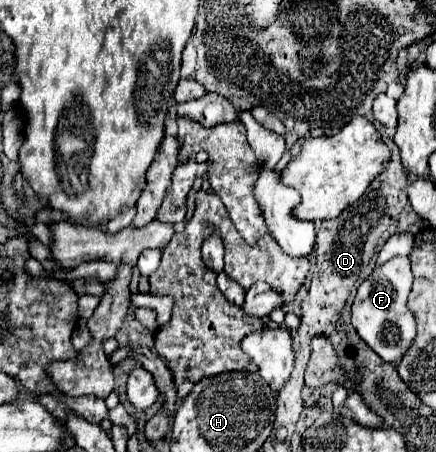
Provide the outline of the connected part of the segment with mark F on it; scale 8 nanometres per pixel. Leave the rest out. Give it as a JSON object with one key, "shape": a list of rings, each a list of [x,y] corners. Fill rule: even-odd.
{"shape":[[[394,257],[382,267],[376,267],[372,275],[358,287],[352,303],[352,325],[358,335],[374,349],[386,363],[398,365],[404,353],[414,345],[416,319],[408,309],[408,295],[412,289],[412,269],[408,257]]]}

